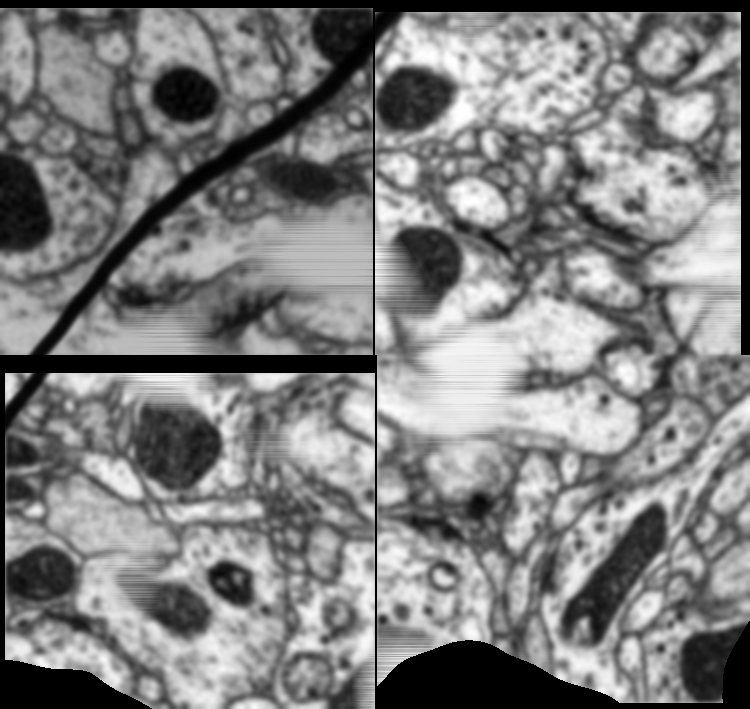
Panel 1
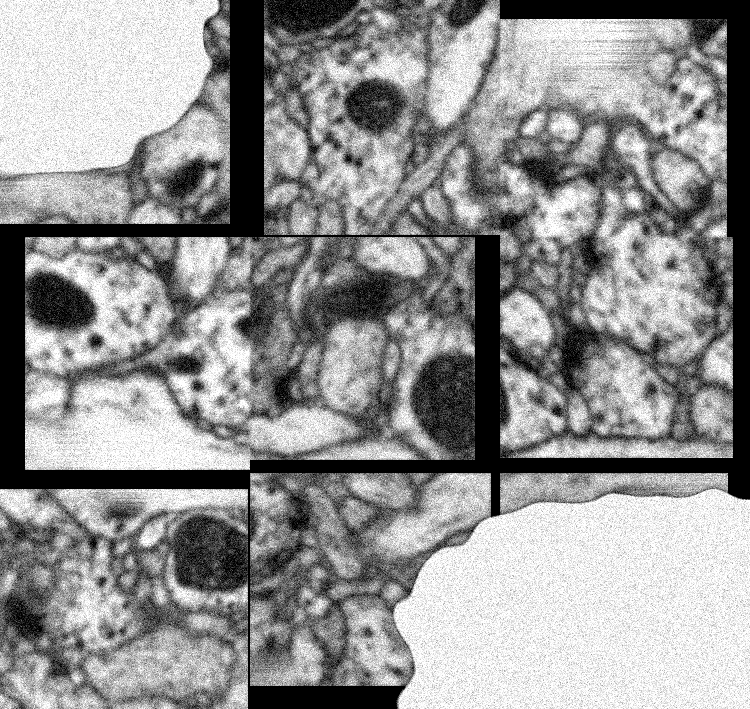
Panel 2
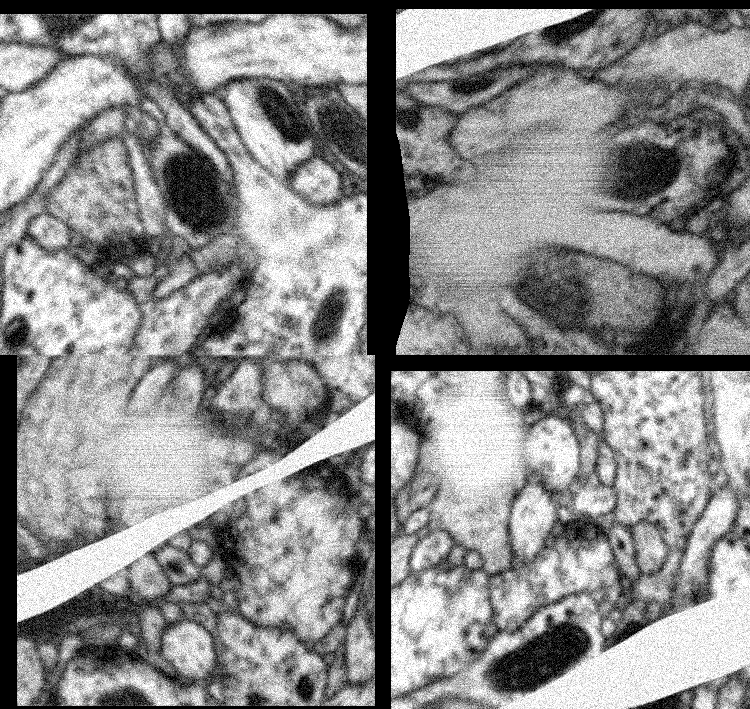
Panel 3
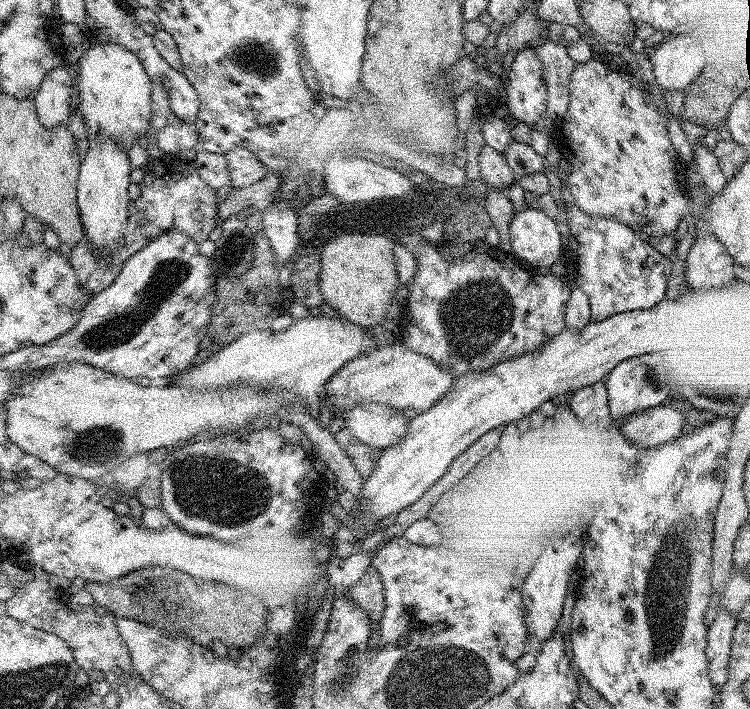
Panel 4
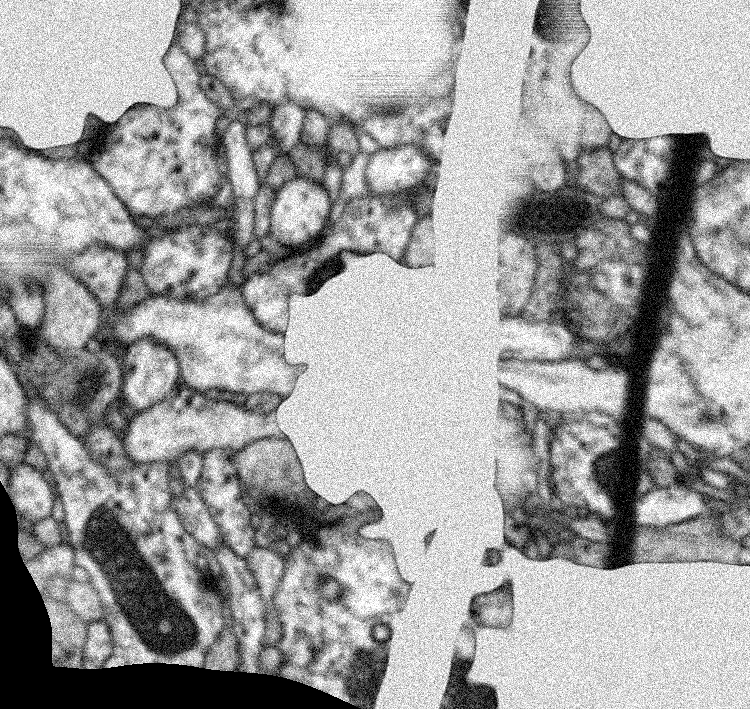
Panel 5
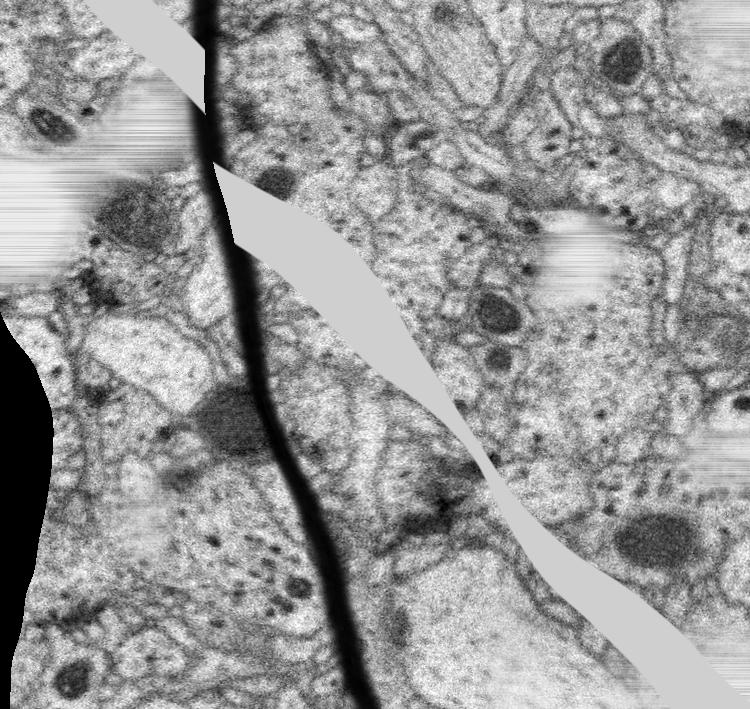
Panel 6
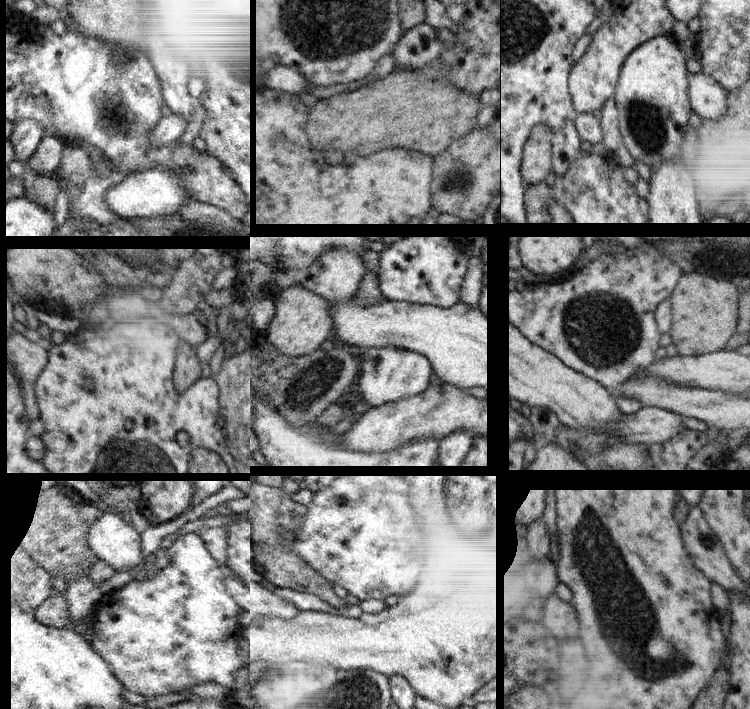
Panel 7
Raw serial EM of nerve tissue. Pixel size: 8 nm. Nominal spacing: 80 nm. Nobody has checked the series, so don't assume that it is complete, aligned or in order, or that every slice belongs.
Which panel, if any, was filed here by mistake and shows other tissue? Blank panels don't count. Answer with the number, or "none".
6

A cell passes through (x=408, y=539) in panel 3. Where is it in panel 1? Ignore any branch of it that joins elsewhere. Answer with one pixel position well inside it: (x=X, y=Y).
(x=27, y=129)

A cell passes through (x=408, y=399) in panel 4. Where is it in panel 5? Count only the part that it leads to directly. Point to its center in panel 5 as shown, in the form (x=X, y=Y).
(x=732, y=369)

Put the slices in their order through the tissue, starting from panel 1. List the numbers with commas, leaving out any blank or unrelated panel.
1, 5, 7, 2, 4, 3

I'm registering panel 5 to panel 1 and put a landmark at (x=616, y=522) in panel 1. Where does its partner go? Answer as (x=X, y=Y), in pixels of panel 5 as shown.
(x=135, y=527)

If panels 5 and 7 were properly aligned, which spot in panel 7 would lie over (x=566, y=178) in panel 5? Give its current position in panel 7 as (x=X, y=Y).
(x=505, y=201)

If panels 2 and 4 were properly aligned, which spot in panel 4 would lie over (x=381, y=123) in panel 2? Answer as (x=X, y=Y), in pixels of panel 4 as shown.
(x=272, y=78)

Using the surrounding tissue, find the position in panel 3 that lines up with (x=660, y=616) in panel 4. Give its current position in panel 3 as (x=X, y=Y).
(x=317, y=338)

